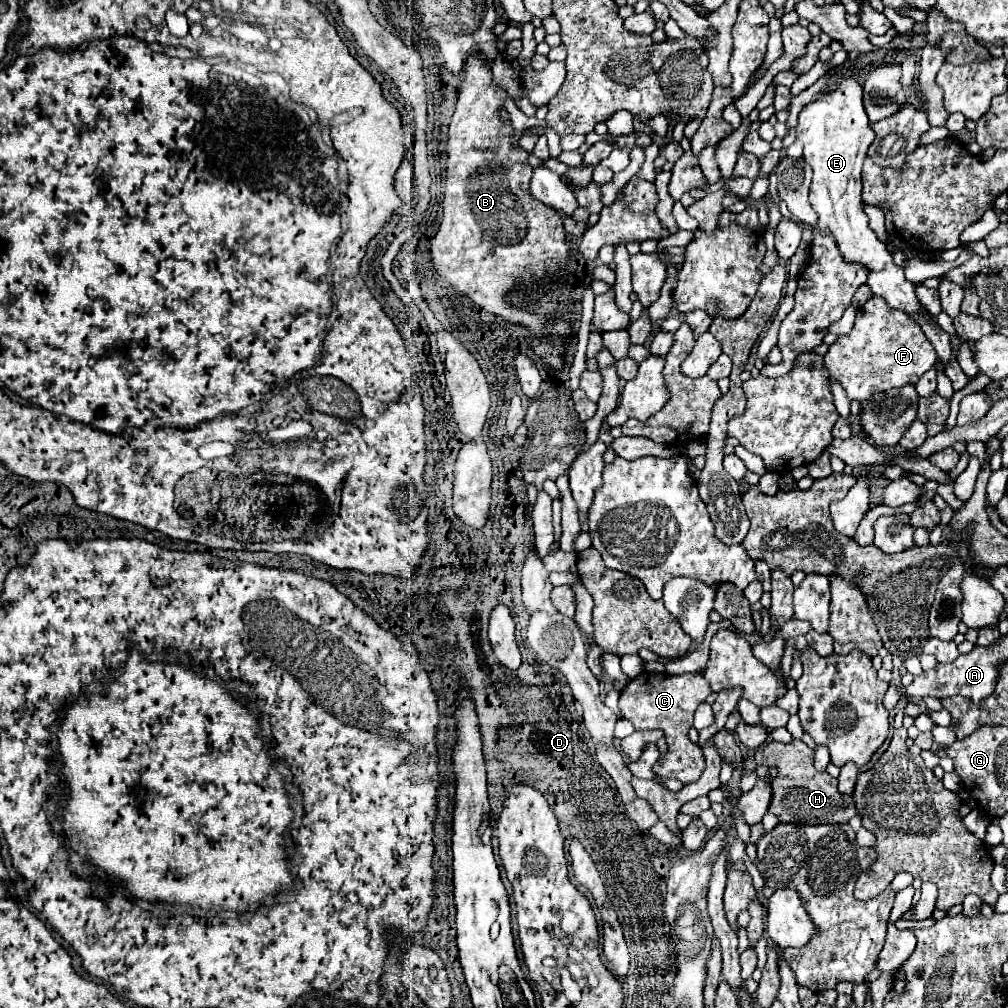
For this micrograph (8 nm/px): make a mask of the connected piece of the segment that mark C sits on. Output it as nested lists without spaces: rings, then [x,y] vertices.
[[[648,671],[630,679],[628,685],[620,691],[620,701],[618,701],[620,713],[634,725],[636,731],[640,729],[664,731],[668,751],[666,755],[660,755],[660,759],[654,763],[652,771],[656,775],[678,779],[684,785],[700,779],[704,771],[704,757],[700,755],[700,747],[688,739],[688,729],[692,727],[692,717],[696,707],[704,703],[710,693],[712,691],[708,687],[708,681],[702,675],[692,675],[692,673],[668,675],[668,673],[648,673]]]

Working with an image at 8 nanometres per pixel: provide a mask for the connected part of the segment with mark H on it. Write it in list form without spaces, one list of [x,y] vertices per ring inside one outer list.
[[[771,741],[759,747],[755,752],[756,764],[765,764],[765,754],[772,754],[768,764],[776,767],[778,773],[772,781],[772,807],[770,813],[778,815],[782,823],[796,823],[796,825],[824,825],[824,823],[848,823],[854,817],[856,805],[850,795],[840,795],[838,781],[828,773],[820,773],[814,769],[812,759],[814,751],[808,749],[802,741],[790,741],[784,744]]]

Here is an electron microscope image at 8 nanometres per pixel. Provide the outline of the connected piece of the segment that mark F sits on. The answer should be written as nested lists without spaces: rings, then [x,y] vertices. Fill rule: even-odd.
[[[870,297],[866,305],[856,311],[852,333],[838,337],[838,341],[830,345],[828,353],[824,355],[824,363],[830,371],[830,377],[844,385],[850,399],[870,399],[876,391],[888,391],[916,381],[920,397],[936,391],[934,347],[928,343],[928,339],[924,339],[920,325],[916,325],[906,313],[888,307],[880,297]]]

